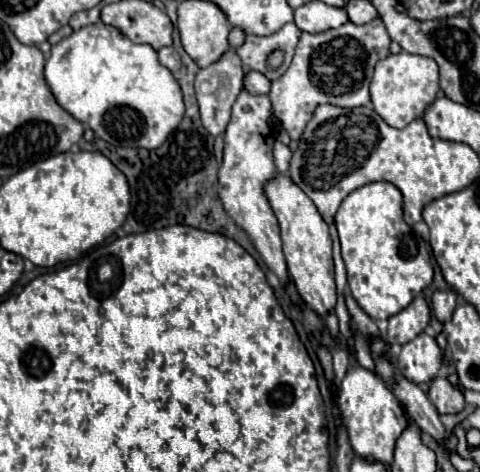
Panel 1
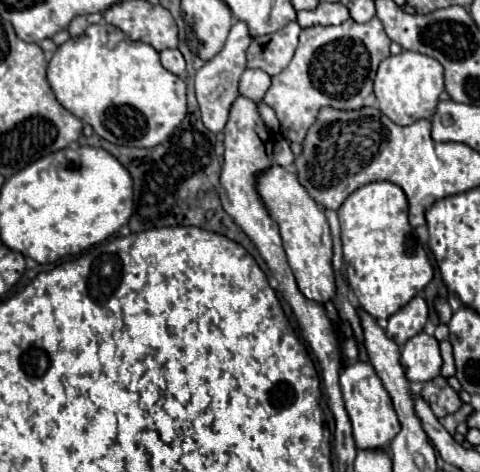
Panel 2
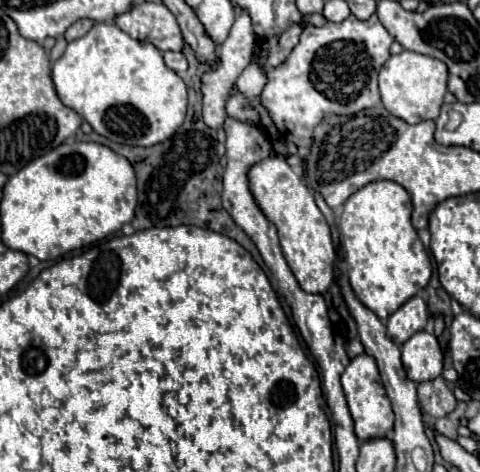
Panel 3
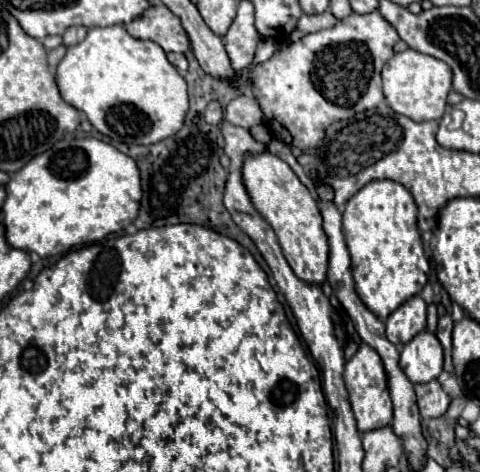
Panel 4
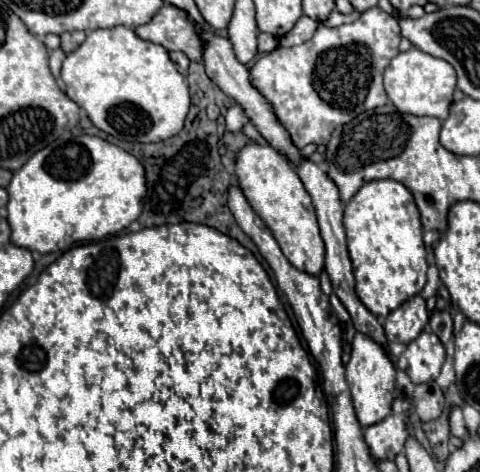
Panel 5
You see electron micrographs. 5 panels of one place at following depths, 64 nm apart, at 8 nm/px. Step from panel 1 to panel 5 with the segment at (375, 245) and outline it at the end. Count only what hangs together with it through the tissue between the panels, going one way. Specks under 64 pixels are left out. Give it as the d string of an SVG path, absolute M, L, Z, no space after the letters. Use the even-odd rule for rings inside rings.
M372 180L366 182L346 204L344 208L344 226L348 236L348 252L354 268L356 278L356 294L362 300L362 304L374 314L374 316L388 316L388 312L396 310L402 302L416 296L424 284L426 284L426 248L422 242L422 224L420 224L420 212L414 204L414 198L410 190L396 182L396 180Z

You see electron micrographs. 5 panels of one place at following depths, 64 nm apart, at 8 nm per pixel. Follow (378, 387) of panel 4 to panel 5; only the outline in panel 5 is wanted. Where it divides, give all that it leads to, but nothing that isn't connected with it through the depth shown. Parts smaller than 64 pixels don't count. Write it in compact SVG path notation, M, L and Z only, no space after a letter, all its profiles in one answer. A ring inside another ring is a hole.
M356 332L352 340L352 354L350 362L346 364L346 382L352 392L354 410L362 426L376 424L376 420L382 420L388 416L388 408L392 406L392 396L396 396L396 366L388 356L386 346L374 342L370 336Z

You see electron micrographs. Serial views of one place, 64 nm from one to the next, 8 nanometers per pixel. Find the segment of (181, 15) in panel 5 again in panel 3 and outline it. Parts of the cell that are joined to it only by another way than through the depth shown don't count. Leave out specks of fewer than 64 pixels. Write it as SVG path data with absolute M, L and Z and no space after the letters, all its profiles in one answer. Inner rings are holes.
M138 2L130 12L118 16L114 22L132 38L152 42L162 52L180 52L184 48L180 26L162 2Z

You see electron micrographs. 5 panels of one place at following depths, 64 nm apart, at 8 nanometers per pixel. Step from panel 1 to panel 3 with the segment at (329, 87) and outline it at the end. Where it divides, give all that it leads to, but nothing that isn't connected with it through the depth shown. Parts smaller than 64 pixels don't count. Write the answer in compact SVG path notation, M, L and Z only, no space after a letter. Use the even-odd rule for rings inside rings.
M350 14L346 20L338 24L328 22L322 28L312 28L312 26L304 28L300 34L300 42L294 46L286 62L274 68L262 68L268 82L262 88L260 102L268 110L268 116L272 118L280 136L286 142L292 142L296 146L310 146L314 140L312 132L324 120L324 116L328 114L350 116L350 114L356 114L360 110L380 104L378 72L382 64L390 58L392 42L394 42L392 34L380 24L376 14L372 14L368 20L358 20L356 16Z

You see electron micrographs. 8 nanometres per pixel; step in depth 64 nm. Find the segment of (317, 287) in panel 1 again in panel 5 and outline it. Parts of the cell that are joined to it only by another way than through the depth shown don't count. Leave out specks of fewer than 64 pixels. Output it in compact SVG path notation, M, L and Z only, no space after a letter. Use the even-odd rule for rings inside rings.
M250 142L236 154L234 178L254 212L270 228L284 256L296 264L296 268L318 274L324 268L324 242L316 224L312 200L308 200L308 192L304 192L304 186L296 172L292 172L288 160L270 146Z

